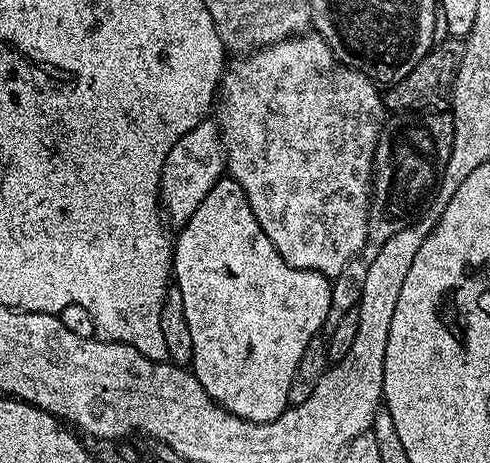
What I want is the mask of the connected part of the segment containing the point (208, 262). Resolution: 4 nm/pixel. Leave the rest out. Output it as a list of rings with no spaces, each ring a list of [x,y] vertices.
[[[222,177],[216,182],[214,189],[210,189],[210,193],[206,193],[202,205],[198,205],[198,209],[194,209],[194,217],[190,217],[190,221],[186,221],[183,227],[179,228],[177,235],[172,247],[172,277],[175,288],[177,285],[180,293],[182,313],[192,347],[192,372],[196,380],[206,389],[206,393],[213,401],[227,409],[232,415],[236,415],[240,419],[249,419],[255,423],[274,421],[282,412],[288,410],[290,406],[288,394],[290,393],[290,381],[294,381],[294,369],[298,369],[298,361],[302,361],[302,353],[306,353],[306,345],[309,341],[321,334],[326,315],[330,312],[332,289],[330,279],[320,272],[292,268],[280,257],[273,241],[267,237],[255,219],[251,205],[248,204],[247,197],[243,193],[242,185],[229,177]]]

